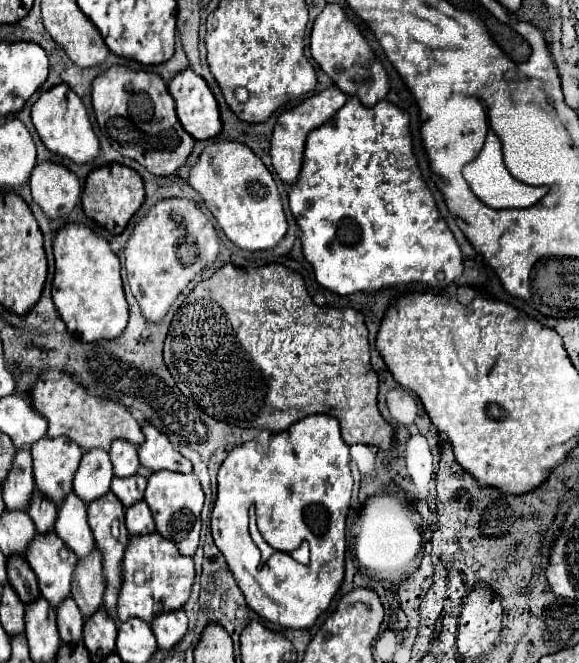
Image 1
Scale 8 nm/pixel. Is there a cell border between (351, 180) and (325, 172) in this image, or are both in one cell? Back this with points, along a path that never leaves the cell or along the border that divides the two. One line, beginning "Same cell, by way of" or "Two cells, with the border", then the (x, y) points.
Same cell, by way of (339, 174)

